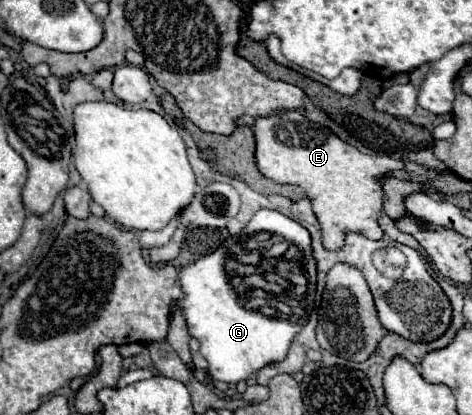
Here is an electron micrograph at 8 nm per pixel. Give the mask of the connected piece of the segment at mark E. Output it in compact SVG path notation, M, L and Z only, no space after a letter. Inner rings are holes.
M297 110L257 118L253 132L257 140L255 156L259 172L281 184L297 184L307 192L327 250L339 250L349 232L361 232L371 240L381 240L385 236L377 224L383 212L383 180L393 170L403 168L401 160L363 154L345 140L339 140L329 128L307 120Z

